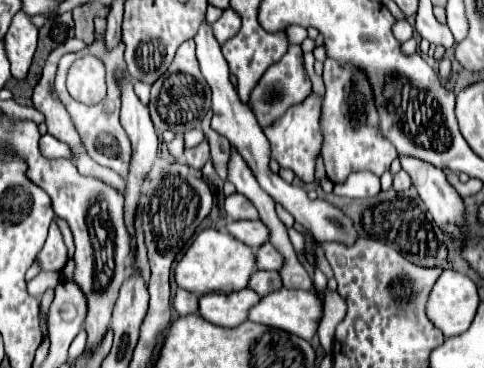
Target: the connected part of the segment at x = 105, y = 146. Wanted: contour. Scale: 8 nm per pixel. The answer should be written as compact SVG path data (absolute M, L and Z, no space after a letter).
M94 41L86 51L92 53L92 55L98 55L100 61L102 61L104 67L106 67L106 85L108 85L106 97L104 97L98 105L84 105L84 103L80 103L80 101L76 101L76 99L70 97L70 93L66 91L66 75L68 75L68 67L76 61L76 55L74 55L74 53L68 53L68 55L64 55L64 57L60 59L58 73L56 73L56 81L54 81L56 93L58 93L60 101L64 103L64 107L68 109L68 113L70 113L70 117L72 117L72 121L74 121L74 125L76 125L76 129L78 129L82 141L84 141L84 147L86 147L88 155L90 155L96 163L110 167L110 169L116 171L122 179L126 179L126 177L128 177L128 167L130 167L130 161L132 161L132 149L130 149L130 139L128 139L124 127L120 125L120 117L118 117L118 113L120 113L120 91L118 91L114 79L112 79L112 71L114 71L116 67L122 67L122 69L126 67L126 63L124 63L124 45L120 43L114 51L106 51L104 41Z

